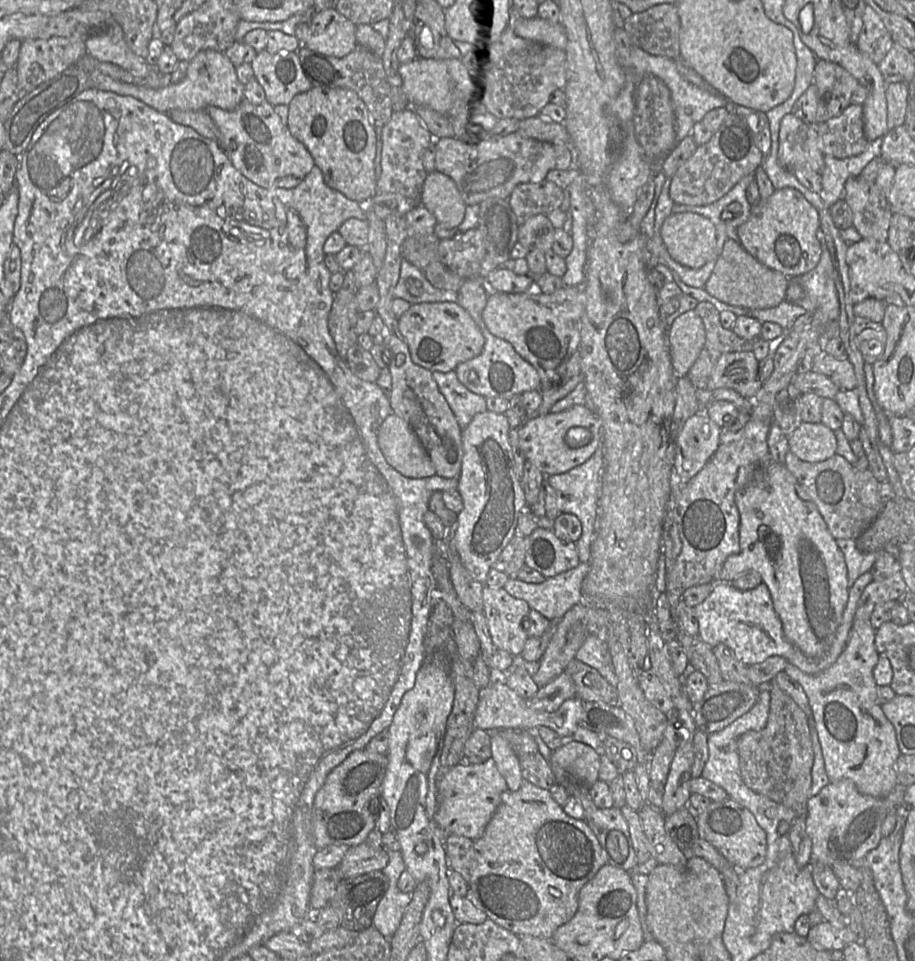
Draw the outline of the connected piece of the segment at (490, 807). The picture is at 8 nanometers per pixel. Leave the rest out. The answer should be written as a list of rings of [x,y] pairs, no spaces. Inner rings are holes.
[[[492,758],[481,764],[462,765],[458,763],[445,773],[439,783],[434,819],[446,834],[464,836],[475,841],[483,835],[506,790],[508,790],[506,781],[498,772]]]

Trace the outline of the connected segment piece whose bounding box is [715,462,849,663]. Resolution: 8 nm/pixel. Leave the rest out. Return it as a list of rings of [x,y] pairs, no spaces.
[[[781,462],[771,463],[762,471],[756,472],[754,480],[735,494],[735,503],[740,516],[740,551],[725,560],[718,580],[715,581],[732,581],[746,571],[757,571],[768,586],[774,609],[782,621],[785,637],[810,660],[819,663],[824,661],[831,654],[842,625],[849,586],[844,554],[817,505]]]

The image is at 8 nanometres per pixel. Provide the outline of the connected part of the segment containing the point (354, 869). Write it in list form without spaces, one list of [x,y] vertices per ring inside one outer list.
[[[363,842],[350,847],[336,868],[338,868],[342,879],[347,879],[372,871],[383,870],[388,862],[388,852],[375,850]]]

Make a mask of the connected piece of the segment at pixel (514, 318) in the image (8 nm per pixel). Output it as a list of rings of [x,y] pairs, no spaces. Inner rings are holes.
[[[585,281],[576,286],[564,286],[550,294],[536,288],[515,294],[488,288],[482,318],[493,335],[511,343],[516,352],[537,370],[541,386],[553,386],[560,380],[559,366],[579,348],[584,303]]]

